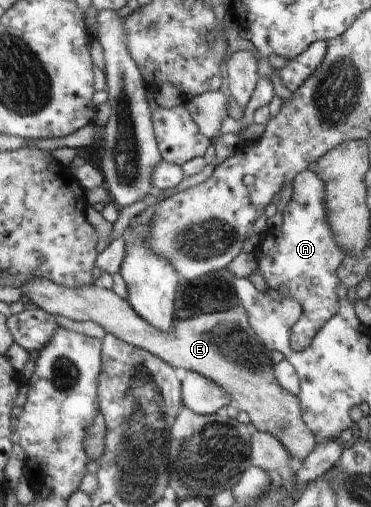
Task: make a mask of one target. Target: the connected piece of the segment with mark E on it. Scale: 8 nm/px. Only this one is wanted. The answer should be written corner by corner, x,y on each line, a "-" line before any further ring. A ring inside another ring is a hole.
36,278
22,288
24,300
50,315
77,322
93,321
101,325
106,334
115,335
125,343
159,357
175,370
195,371
215,381
229,393
231,404
247,413
258,432
273,435
281,443
296,465
316,446
309,427
301,417
299,399
277,385
272,373
274,361
267,357
269,353
265,353
264,345
255,337
247,321
247,313
238,303
235,309
223,313
197,315
190,319
176,317
173,329
169,333
161,333
143,321
127,300
99,284
81,289
66,288
45,278

